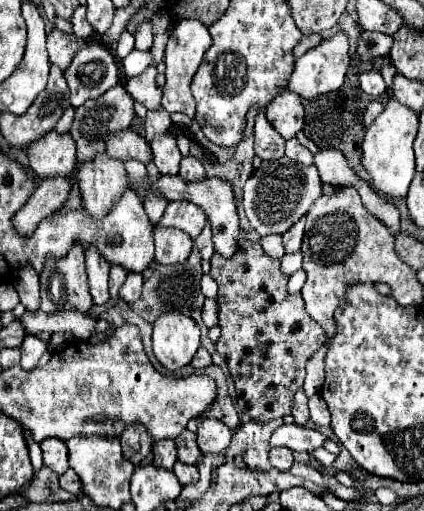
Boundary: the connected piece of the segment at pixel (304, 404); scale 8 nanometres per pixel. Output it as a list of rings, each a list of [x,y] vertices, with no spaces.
[[[298,390],[296,396],[294,396],[292,416],[294,416],[296,424],[300,424],[300,426],[308,424],[308,420],[310,420],[310,414],[308,414],[308,396],[304,394],[304,390]]]

